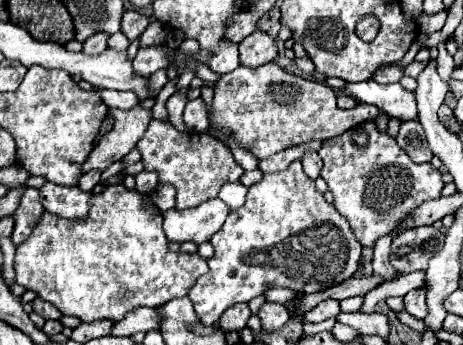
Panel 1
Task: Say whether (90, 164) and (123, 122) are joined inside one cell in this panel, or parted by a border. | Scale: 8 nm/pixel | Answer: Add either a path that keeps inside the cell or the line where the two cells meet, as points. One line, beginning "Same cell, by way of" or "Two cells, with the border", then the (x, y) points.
Same cell, by way of (112, 145)

